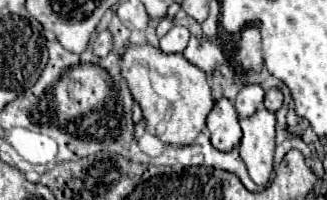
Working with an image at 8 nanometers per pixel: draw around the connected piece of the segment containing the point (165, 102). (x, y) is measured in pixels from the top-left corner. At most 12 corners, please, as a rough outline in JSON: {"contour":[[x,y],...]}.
{"contour":[[129,44],[121,76],[147,132],[189,146],[213,108],[183,54]]}

